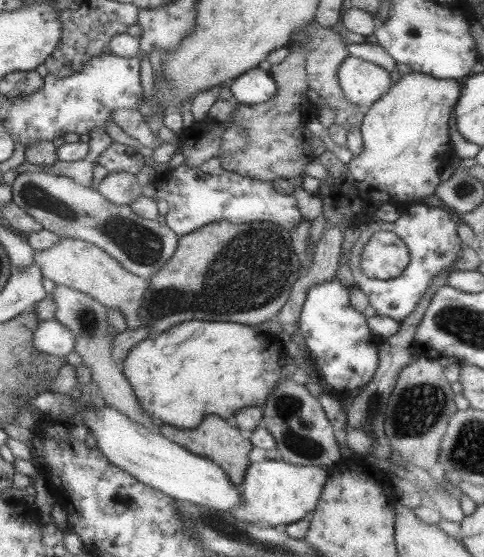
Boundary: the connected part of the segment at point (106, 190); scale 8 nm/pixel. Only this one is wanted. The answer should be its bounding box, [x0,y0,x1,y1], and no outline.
[99,172,141,205]

